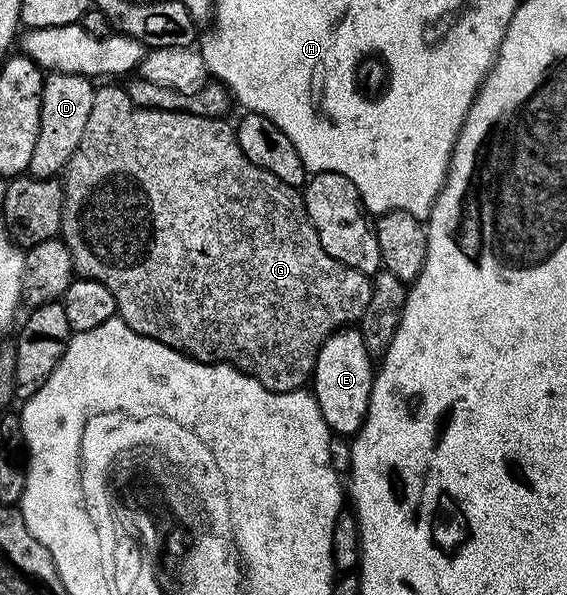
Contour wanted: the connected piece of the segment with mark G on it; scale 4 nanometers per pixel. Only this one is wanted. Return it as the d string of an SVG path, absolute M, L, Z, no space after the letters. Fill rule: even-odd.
M103 84L96 89L93 96L93 109L89 112L89 124L85 124L81 144L77 144L77 152L73 152L67 169L61 175L63 183L63 228L61 237L73 256L76 275L81 278L92 278L101 284L105 284L105 288L109 288L109 292L113 292L113 300L117 300L118 317L122 318L125 324L129 324L129 328L133 328L133 332L137 332L143 338L152 338L169 348L180 350L182 354L187 354L190 358L197 359L198 362L226 362L227 365L235 366L241 372L253 376L258 382L265 384L265 388L269 388L273 392L293 392L294 390L304 389L312 381L315 372L315 357L317 352L321 352L321 344L325 344L325 340L334 330L342 330L348 324L358 323L359 318L365 312L365 307L369 304L369 296L371 295L371 278L357 272L357 268L349 268L349 264L341 264L341 260L333 260L333 256L329 256L325 252L325 248L321 248L321 240L317 240L317 228L313 228L313 224L309 220L302 193L296 187L285 184L285 180L277 180L277 176L273 176L273 172L265 172L265 168L257 168L257 164L253 164L253 160L249 160L249 156L245 156L245 152L241 152L241 144L237 144L235 126L232 123L227 123L229 121L223 118L206 118L205 116L187 113L184 110L159 111L153 108L138 107L126 94L122 85L107 85L111 84Z

